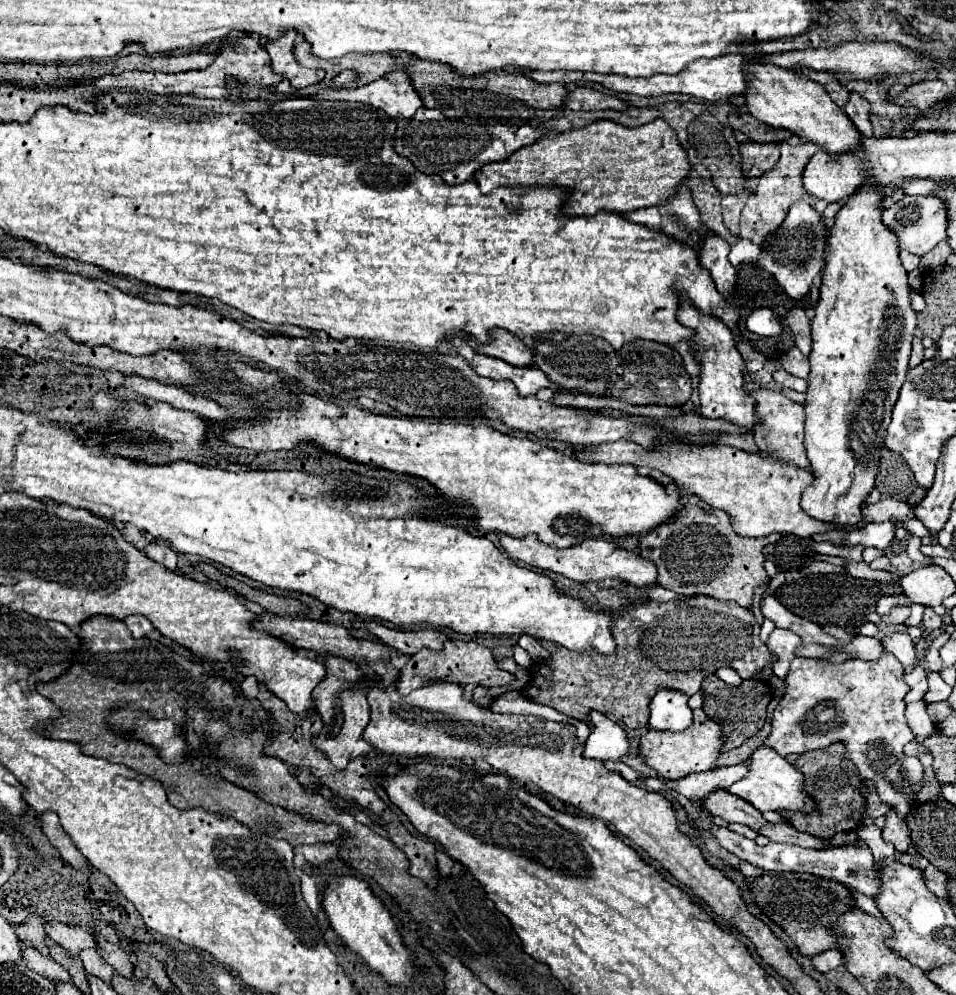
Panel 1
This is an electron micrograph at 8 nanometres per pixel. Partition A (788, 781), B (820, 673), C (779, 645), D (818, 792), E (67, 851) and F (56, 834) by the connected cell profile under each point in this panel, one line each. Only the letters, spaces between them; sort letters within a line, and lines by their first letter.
A
B
C
D
E F

